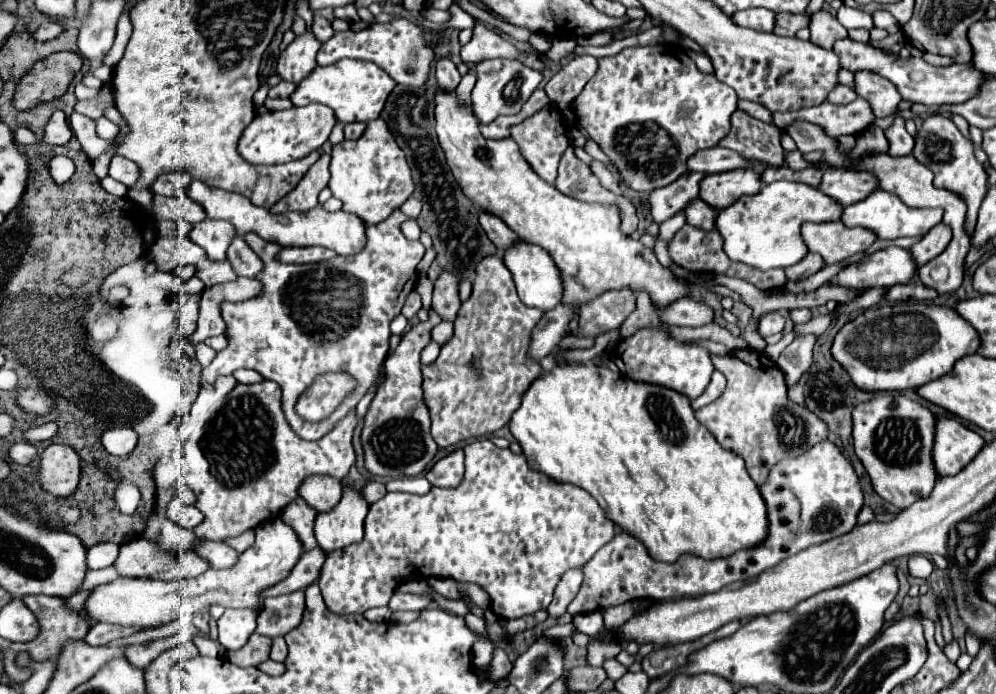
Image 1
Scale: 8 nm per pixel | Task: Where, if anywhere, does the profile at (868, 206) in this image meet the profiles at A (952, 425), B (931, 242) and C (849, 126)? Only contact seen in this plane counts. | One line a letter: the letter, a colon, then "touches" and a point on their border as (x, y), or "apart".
A: apart
B: touches (931, 228)
C: apart

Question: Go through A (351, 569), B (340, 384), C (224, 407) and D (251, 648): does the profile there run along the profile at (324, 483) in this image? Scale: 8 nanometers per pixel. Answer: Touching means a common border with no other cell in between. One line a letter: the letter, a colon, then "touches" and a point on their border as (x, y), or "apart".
A: apart
B: apart
C: touches (314, 475)
D: apart

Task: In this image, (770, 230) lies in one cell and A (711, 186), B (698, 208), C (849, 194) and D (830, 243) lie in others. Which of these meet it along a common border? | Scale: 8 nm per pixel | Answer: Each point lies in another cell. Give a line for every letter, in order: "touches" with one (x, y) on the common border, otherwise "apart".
A: touches (741, 197)
B: touches (714, 219)
C: touches (830, 196)
D: touches (813, 222)

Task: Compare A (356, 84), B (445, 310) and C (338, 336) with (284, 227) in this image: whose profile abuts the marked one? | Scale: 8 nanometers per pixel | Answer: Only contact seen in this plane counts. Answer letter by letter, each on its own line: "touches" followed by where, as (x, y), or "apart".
A: apart
B: apart
C: touches (263, 238)

